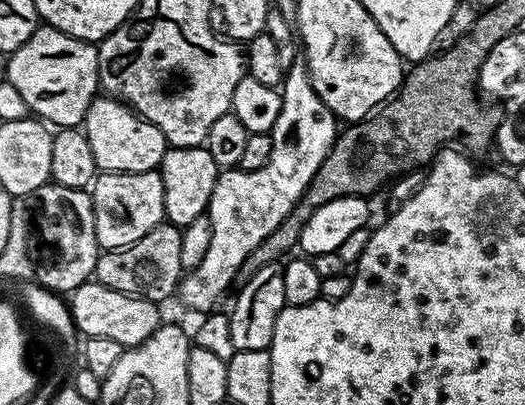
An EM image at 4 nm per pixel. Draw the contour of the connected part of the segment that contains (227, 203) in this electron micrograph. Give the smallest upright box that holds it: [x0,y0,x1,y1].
[180,60,336,312]

